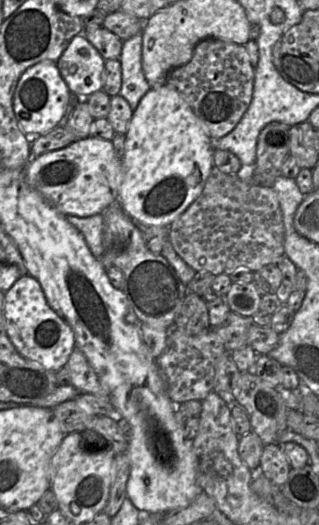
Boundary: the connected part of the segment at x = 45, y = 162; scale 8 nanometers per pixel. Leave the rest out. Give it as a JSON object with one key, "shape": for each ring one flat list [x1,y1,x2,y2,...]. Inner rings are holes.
{"shape":[[93,136,76,140,70,145,32,157,23,174,23,180,63,215,89,217,101,214,111,203,119,200,122,182,122,160,115,153,111,140]]}

